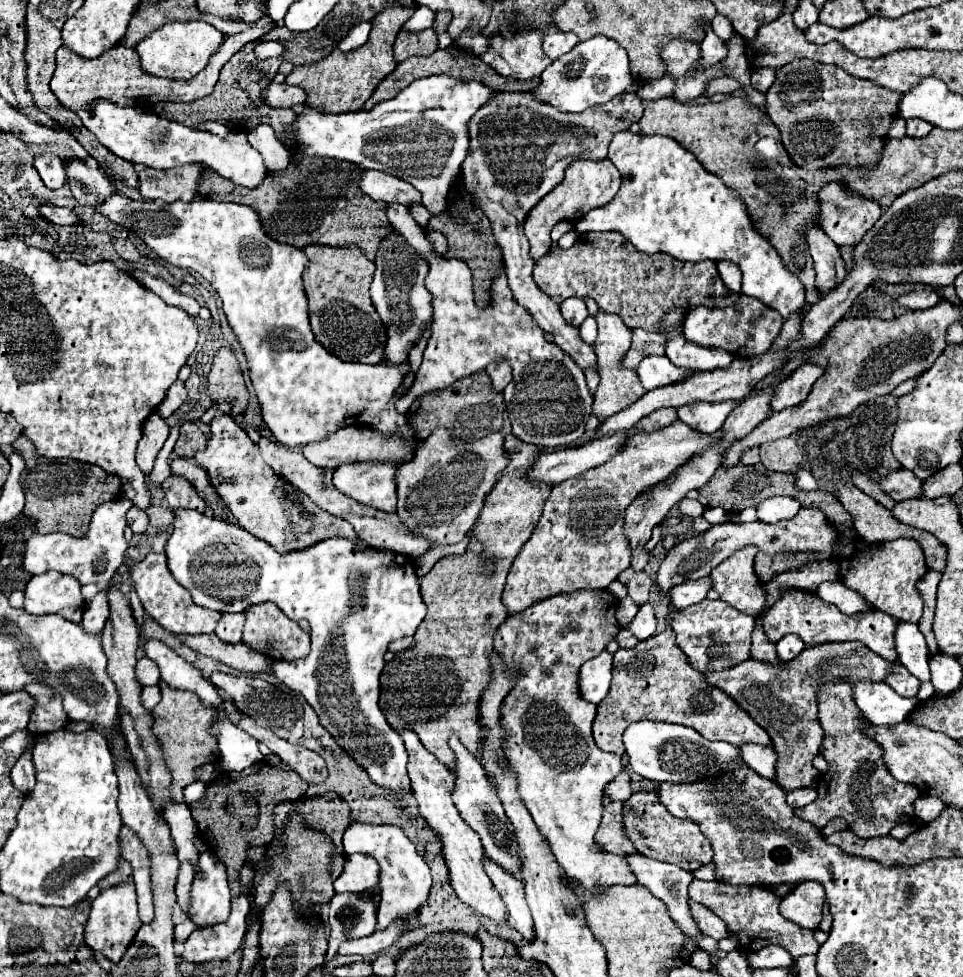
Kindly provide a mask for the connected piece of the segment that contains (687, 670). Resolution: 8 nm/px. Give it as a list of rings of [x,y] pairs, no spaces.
[[[666,628],[664,632],[658,632],[658,636],[638,642],[634,648],[620,648],[614,654],[614,678],[610,684],[610,692],[598,704],[592,726],[596,746],[604,752],[614,752],[622,756],[622,734],[630,722],[638,720],[690,726],[708,740],[724,740],[736,746],[744,746],[748,742],[772,746],[770,736],[748,716],[748,712],[744,712],[720,688],[708,684],[706,676],[688,664],[686,654],[676,646],[674,640],[676,636],[672,634],[672,628]]]

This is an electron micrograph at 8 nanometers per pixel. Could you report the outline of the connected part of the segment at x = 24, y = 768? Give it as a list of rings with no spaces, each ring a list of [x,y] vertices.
[[[30,736],[30,746],[28,746],[26,754],[22,754],[22,758],[12,768],[12,782],[22,794],[28,794],[34,788],[34,766],[32,766],[32,758],[30,758],[32,744],[34,744],[34,738]]]

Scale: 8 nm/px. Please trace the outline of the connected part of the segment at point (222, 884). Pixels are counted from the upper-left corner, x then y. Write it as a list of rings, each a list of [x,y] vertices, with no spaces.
[[[212,852],[200,854],[200,868],[204,878],[194,878],[190,920],[204,928],[226,922],[232,896],[226,882],[226,870],[212,858]]]

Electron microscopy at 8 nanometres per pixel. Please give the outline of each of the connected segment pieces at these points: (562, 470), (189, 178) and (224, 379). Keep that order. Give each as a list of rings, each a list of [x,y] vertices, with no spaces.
[[[622,432],[620,438],[616,438],[616,434],[602,436],[580,446],[540,454],[538,460],[534,462],[534,468],[528,472],[528,478],[532,482],[548,482],[548,484],[560,484],[568,478],[576,478],[586,470],[608,462],[612,454],[616,454],[624,446],[626,436],[628,432]]]
[[[184,164],[168,170],[146,168],[138,174],[138,190],[146,200],[162,200],[166,204],[176,200],[192,202],[200,176],[200,164]]]
[[[220,348],[216,352],[212,370],[208,374],[208,392],[214,404],[228,402],[232,406],[232,416],[238,416],[246,410],[248,390],[238,360],[230,348]]]

